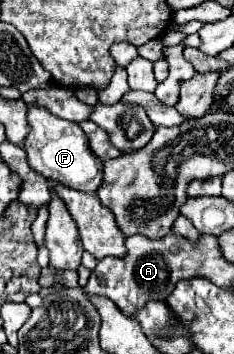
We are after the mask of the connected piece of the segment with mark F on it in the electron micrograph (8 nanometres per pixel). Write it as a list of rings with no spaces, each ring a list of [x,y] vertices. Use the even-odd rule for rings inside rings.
[[[29,107],[27,119],[31,125],[29,135],[25,137],[23,149],[27,151],[27,161],[29,165],[39,171],[43,177],[63,183],[65,187],[73,187],[85,193],[95,193],[97,187],[101,185],[101,171],[103,171],[103,161],[93,155],[89,147],[89,139],[81,131],[81,127],[73,121],[55,117],[49,113],[45,107]]]

